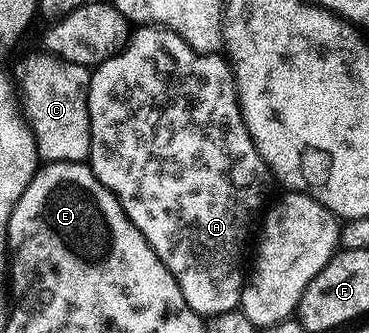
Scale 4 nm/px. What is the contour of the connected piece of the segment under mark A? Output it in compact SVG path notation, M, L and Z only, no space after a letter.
M143 25L135 28L131 32L129 41L125 47L116 55L112 55L107 61L101 61L99 65L90 74L90 90L88 91L88 111L90 112L90 156L88 164L90 170L96 175L96 179L100 179L100 183L104 183L104 187L108 187L116 195L116 199L122 204L122 209L128 215L128 219L140 231L140 235L144 235L146 242L152 247L152 251L156 251L156 255L164 263L164 267L168 267L168 271L172 271L172 275L176 279L176 283L180 287L180 291L184 295L184 299L188 303L188 307L192 307L200 315L213 315L216 313L228 313L239 308L242 299L242 287L244 284L244 265L242 269L242 256L246 253L246 240L250 237L250 224L263 212L266 201L266 184L271 184L272 174L270 168L264 163L264 159L254 146L254 140L250 137L246 124L242 119L242 109L238 106L238 90L234 87L234 73L230 70L230 62L221 56L212 53L198 53L192 47L188 47L188 43L184 43L184 39L180 39L170 29L163 29L152 25Z

